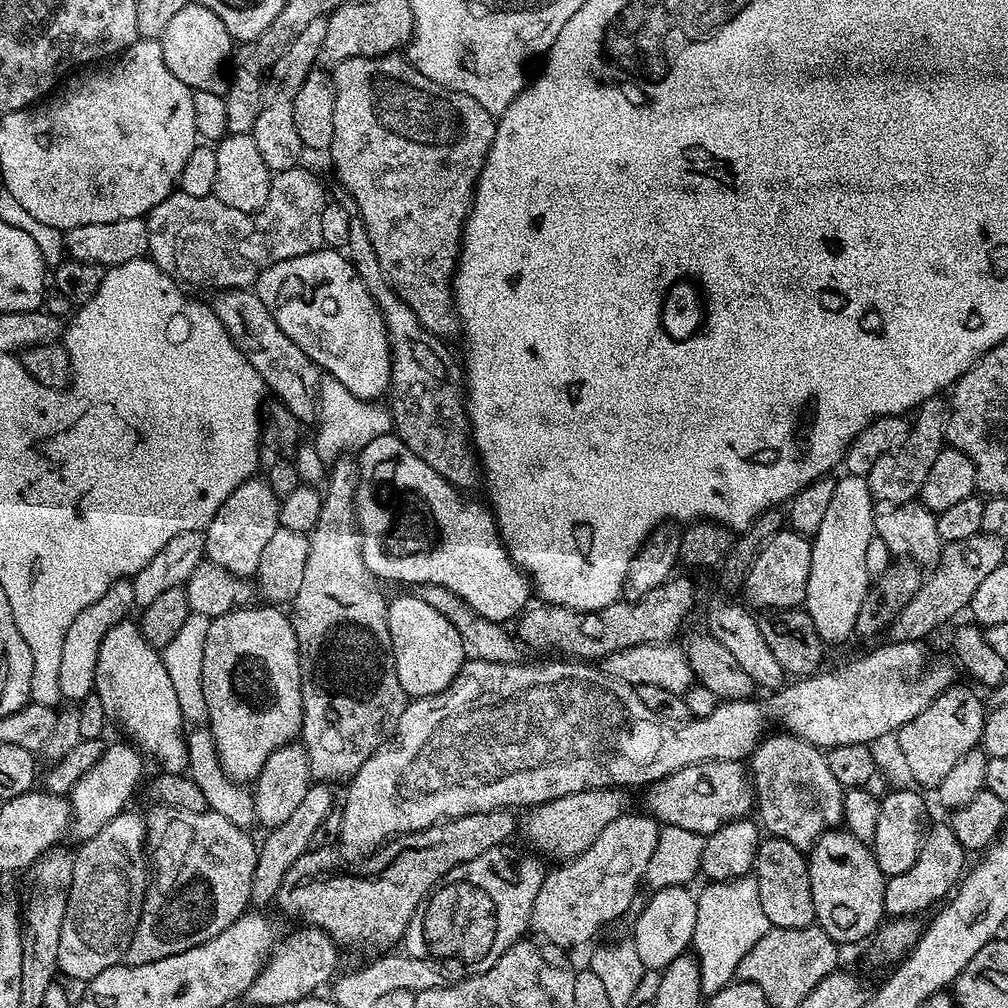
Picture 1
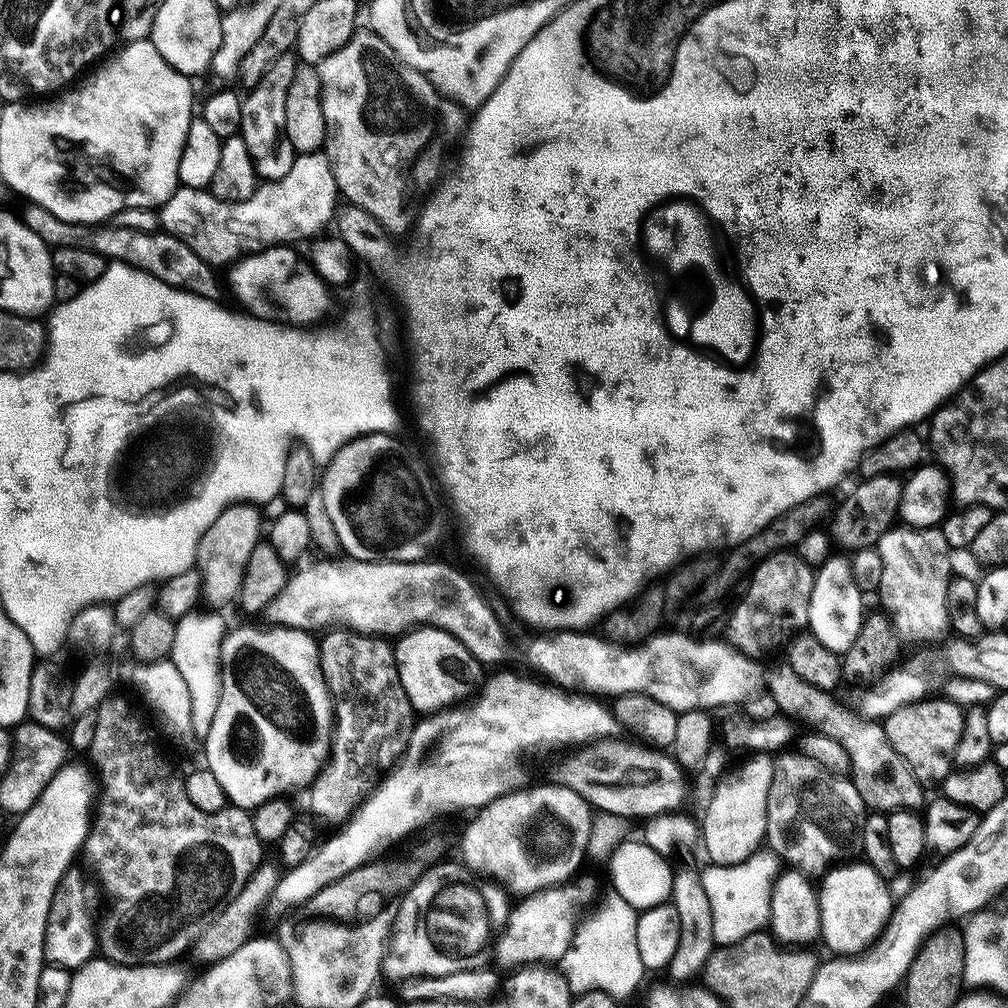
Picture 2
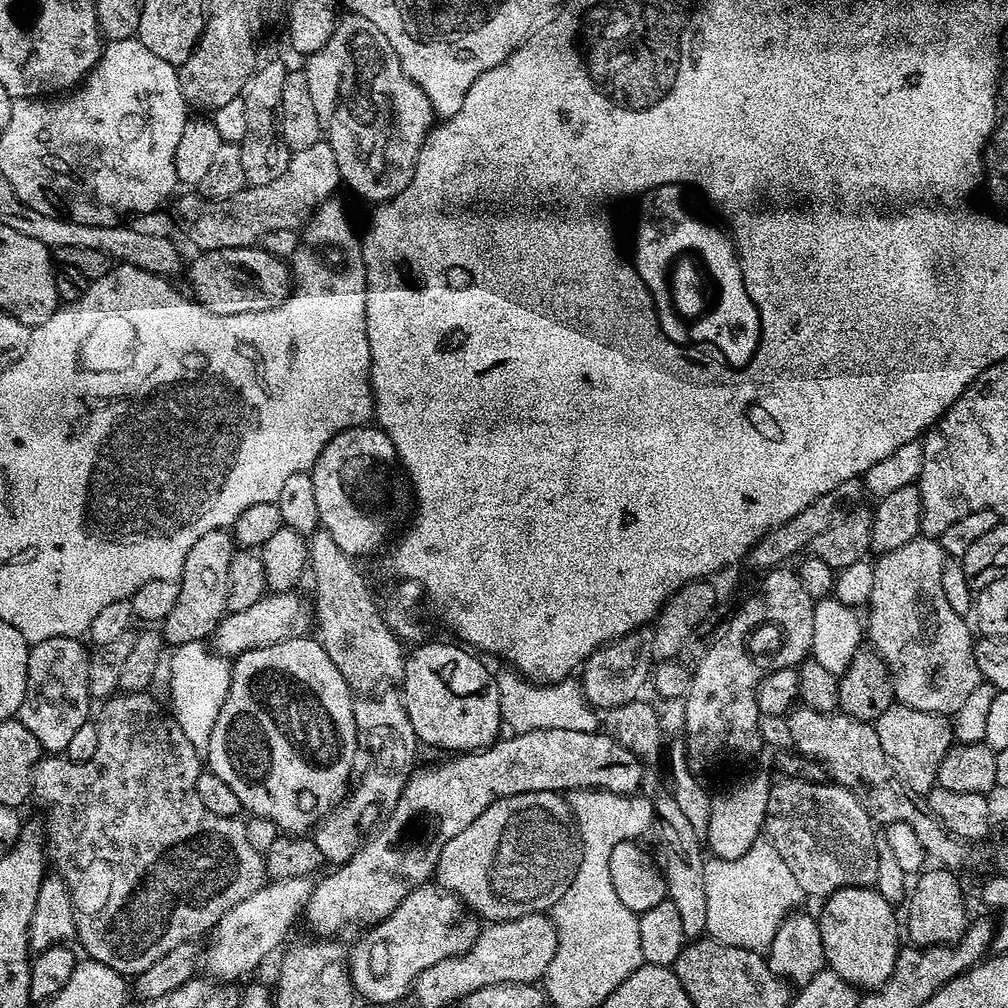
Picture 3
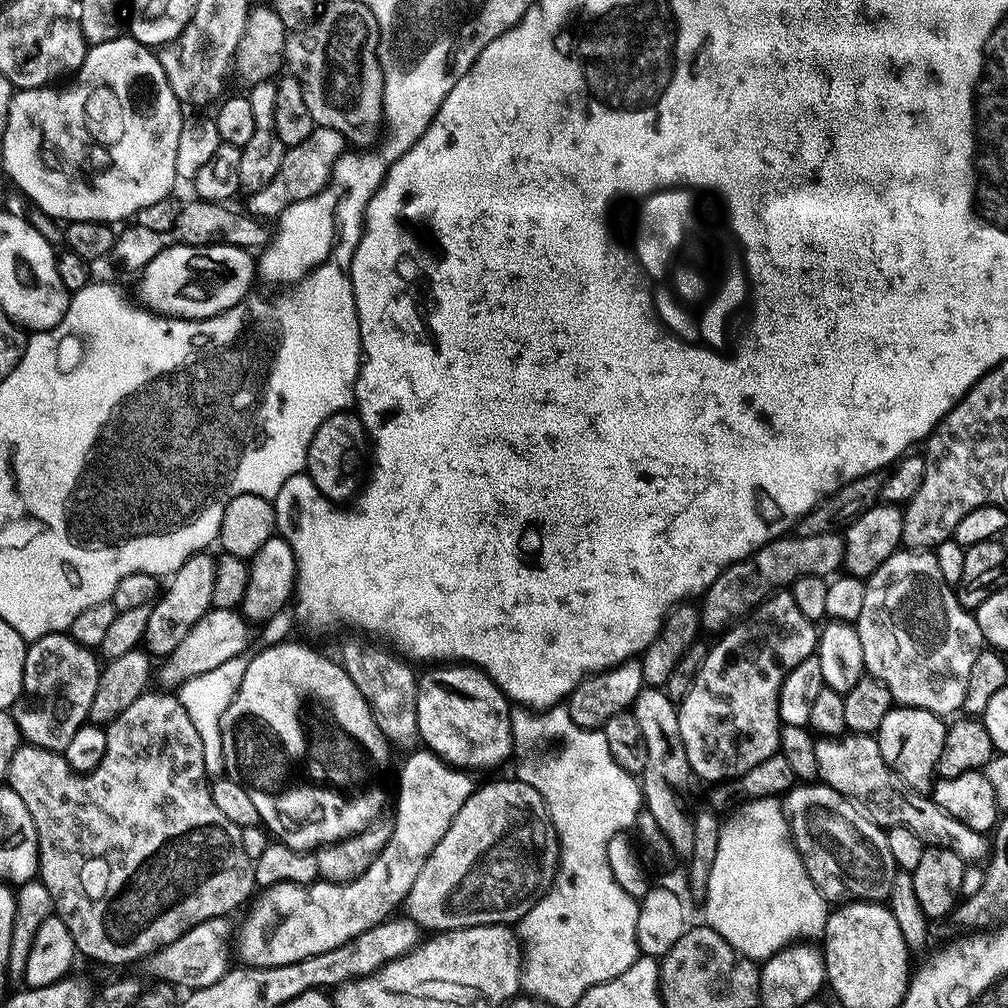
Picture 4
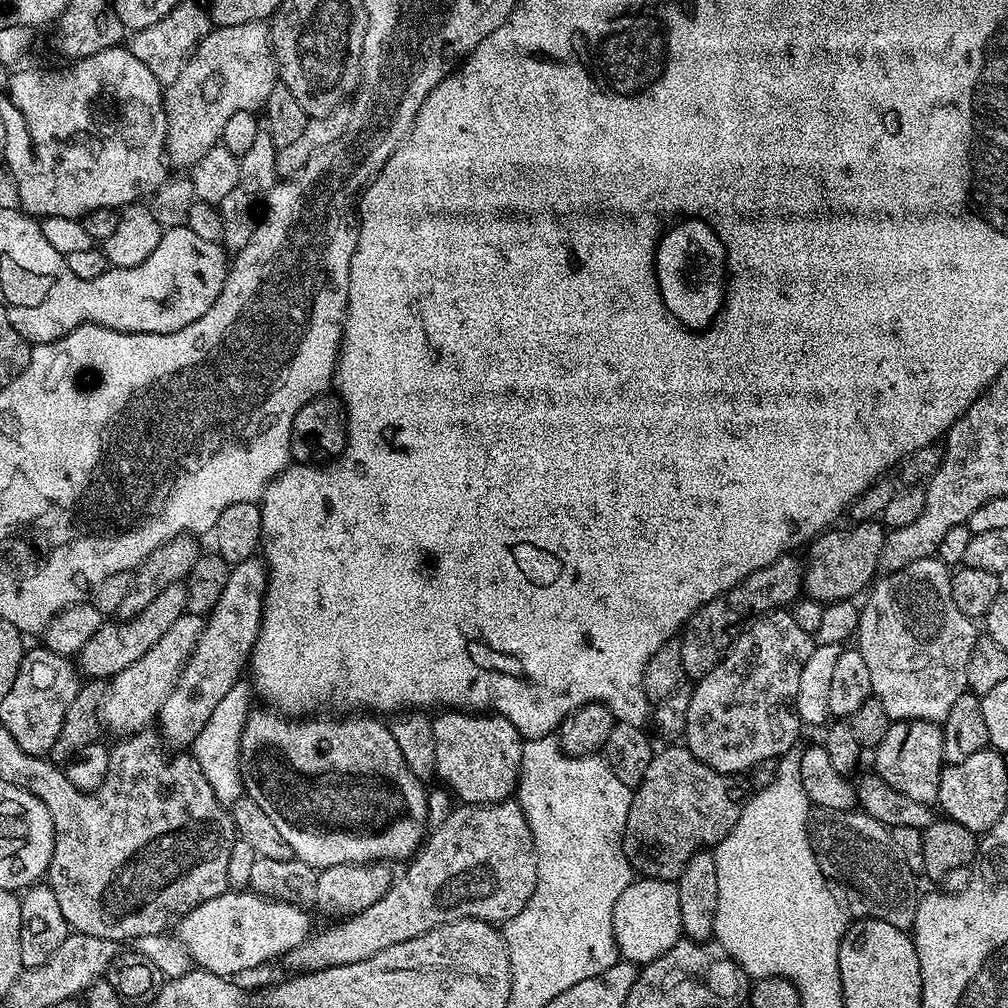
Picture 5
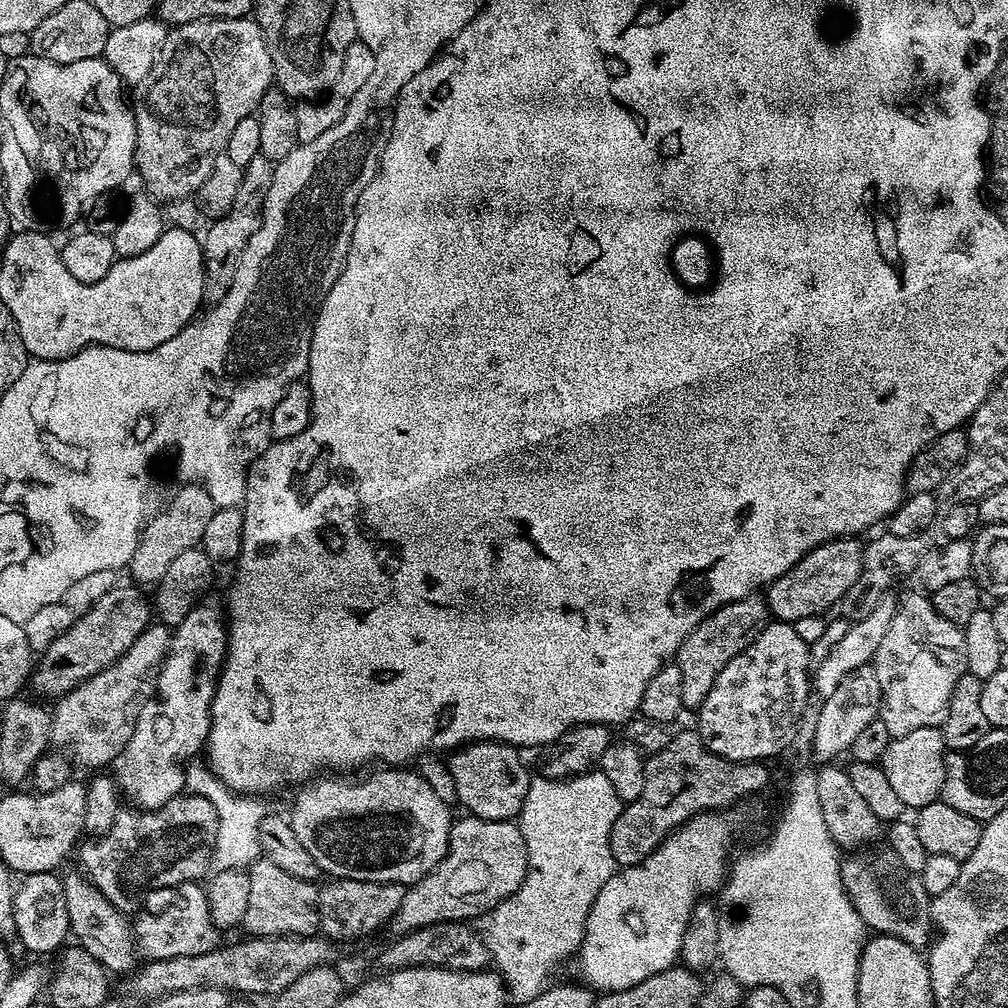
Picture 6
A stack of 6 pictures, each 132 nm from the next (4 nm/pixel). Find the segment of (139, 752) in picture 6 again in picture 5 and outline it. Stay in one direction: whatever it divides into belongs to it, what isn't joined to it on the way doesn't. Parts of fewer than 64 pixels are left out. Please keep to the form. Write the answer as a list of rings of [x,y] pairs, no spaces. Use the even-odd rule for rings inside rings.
[[[259,555],[246,558],[245,561],[231,565],[226,578],[226,587],[222,590],[222,598],[207,613],[204,629],[190,654],[190,658],[184,663],[180,671],[178,682],[174,690],[162,704],[162,710],[158,717],[158,731],[167,747],[172,750],[184,750],[194,743],[198,734],[202,734],[202,728],[210,719],[210,714],[217,709],[218,702],[229,693],[230,688],[242,680],[246,669],[249,667],[252,651],[258,642],[258,634],[262,626],[262,614],[264,613],[264,595],[268,589],[268,565]]]

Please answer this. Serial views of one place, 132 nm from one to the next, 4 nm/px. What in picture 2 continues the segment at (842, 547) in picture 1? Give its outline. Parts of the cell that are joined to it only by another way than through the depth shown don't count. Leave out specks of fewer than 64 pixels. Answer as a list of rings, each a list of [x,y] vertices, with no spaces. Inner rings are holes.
[[[833,554],[825,564],[815,569],[814,590],[810,594],[810,614],[807,631],[812,633],[826,650],[842,654],[850,650],[854,638],[858,638],[858,630],[862,630],[862,622],[866,615],[864,608],[865,593],[860,591],[858,582],[854,582],[852,561],[847,555]]]

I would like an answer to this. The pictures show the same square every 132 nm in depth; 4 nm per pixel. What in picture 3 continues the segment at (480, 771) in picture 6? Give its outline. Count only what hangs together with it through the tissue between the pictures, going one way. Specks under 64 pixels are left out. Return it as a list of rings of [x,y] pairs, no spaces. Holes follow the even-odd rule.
[[[421,643],[416,646],[421,648],[413,652],[411,649],[402,673],[404,709],[421,745],[433,744],[436,748],[446,748],[450,754],[478,752],[495,744],[502,736],[496,677],[491,671],[488,673],[479,655],[459,643],[451,643]]]

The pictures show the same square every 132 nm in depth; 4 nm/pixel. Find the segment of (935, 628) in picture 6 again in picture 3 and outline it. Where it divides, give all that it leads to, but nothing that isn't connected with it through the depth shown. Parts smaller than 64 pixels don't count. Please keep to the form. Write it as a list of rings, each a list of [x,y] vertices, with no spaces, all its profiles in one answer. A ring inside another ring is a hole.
[[[917,538],[898,550],[883,553],[879,559],[874,564],[874,594],[870,594],[866,605],[866,636],[872,639],[871,647],[878,655],[886,657],[896,700],[914,710],[954,714],[974,691],[974,686],[982,683],[982,677],[976,665],[973,629],[965,617],[954,614],[942,591],[942,566],[946,557],[940,541]],[[888,640],[901,640],[904,649],[889,654]]]

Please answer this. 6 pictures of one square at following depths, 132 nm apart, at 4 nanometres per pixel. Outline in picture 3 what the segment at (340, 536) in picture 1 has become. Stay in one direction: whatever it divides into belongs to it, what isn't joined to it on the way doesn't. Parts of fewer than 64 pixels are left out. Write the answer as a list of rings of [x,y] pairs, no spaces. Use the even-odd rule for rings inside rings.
[[[392,688],[379,692],[361,695],[354,703],[356,731],[360,734],[368,732],[368,740],[372,743],[372,761],[365,766],[360,781],[358,776],[348,795],[314,829],[318,850],[322,850],[322,858],[332,866],[339,866],[354,858],[357,850],[369,839],[372,824],[379,825],[382,818],[394,810],[408,777],[418,764],[418,741],[414,726],[410,726],[408,721],[401,693]]]

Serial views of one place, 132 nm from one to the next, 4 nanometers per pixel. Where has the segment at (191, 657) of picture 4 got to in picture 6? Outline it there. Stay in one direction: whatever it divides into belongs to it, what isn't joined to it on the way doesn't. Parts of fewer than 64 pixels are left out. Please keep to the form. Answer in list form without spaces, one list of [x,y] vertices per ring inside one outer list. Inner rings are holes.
[[[149,623],[148,628],[138,634],[134,646],[130,646],[130,650],[126,650],[122,658],[118,658],[110,666],[106,666],[106,670],[94,674],[94,678],[82,682],[65,696],[59,697],[55,701],[56,709],[52,708],[50,712],[51,743],[60,747],[57,749],[67,750],[86,767],[96,768],[92,770],[103,769],[100,768],[103,764],[104,767],[111,765],[126,742],[130,742],[130,734],[134,734],[142,706],[156,691],[158,674],[164,665],[171,641],[169,625]]]

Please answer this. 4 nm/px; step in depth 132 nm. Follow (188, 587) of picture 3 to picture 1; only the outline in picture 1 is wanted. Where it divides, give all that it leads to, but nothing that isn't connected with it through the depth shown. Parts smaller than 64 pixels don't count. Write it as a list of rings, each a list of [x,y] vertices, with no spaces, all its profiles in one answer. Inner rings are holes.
[[[267,479],[247,480],[226,498],[226,502],[222,502],[222,506],[218,506],[218,514],[214,514],[204,532],[204,555],[212,563],[230,570],[230,574],[241,578],[255,577],[262,549],[279,527],[280,500]]]

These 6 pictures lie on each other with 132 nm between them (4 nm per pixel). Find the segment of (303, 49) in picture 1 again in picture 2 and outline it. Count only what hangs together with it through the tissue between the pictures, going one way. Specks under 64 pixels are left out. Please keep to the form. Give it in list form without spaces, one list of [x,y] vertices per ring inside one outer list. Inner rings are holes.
[[[292,52],[282,54],[242,99],[242,122],[238,134],[246,142],[246,150],[250,150],[254,170],[261,181],[286,178],[298,155],[294,146],[290,146],[290,138],[286,138],[286,90],[294,78],[297,63]]]

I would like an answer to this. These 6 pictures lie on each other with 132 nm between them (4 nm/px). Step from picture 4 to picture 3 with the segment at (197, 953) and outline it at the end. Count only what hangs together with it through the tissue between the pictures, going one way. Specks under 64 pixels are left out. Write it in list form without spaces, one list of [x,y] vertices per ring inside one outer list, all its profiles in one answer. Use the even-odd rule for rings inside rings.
[[[306,876],[265,882],[250,898],[226,910],[210,933],[212,945],[203,953],[203,971],[220,980],[236,980],[254,971],[287,938],[292,922],[303,913],[313,887],[313,881]]]

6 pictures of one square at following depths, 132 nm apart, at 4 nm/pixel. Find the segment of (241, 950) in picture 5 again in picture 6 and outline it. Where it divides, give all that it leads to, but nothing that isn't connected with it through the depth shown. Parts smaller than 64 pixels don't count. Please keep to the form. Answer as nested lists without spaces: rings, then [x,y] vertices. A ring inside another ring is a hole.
[[[189,882],[177,884],[174,895],[176,897],[161,912],[144,912],[131,925],[136,951],[145,961],[206,954],[221,943],[221,929],[210,918],[207,891],[199,883]]]

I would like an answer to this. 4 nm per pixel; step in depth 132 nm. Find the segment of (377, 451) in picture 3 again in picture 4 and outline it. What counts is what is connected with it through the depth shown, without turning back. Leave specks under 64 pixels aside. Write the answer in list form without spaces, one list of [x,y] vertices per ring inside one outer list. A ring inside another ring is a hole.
[[[352,410],[335,412],[326,418],[326,422],[322,422],[322,426],[318,426],[318,430],[314,430],[314,438],[310,438],[306,475],[316,490],[328,500],[351,501],[361,487],[369,452],[368,434],[364,431],[359,415]]]

